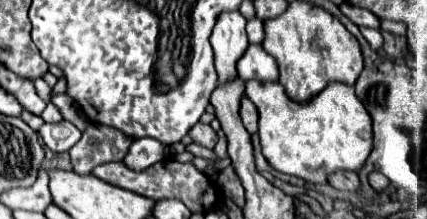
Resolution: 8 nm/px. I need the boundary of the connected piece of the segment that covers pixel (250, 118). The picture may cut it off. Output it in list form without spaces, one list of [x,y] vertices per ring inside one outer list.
[[[242,97],[240,117],[242,117],[244,127],[246,127],[252,135],[254,135],[254,133],[258,133],[258,109],[256,109],[256,105],[254,105],[248,97]]]

